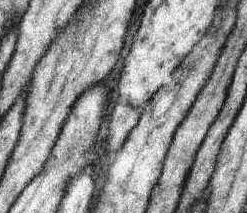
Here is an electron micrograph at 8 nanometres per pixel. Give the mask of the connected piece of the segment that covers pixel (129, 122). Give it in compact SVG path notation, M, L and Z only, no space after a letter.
M116 103L109 115L106 152L112 157L124 146L125 139L137 124L139 113L129 104Z

